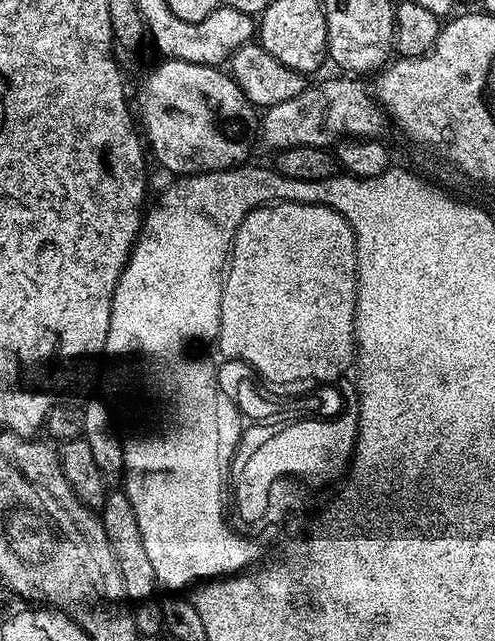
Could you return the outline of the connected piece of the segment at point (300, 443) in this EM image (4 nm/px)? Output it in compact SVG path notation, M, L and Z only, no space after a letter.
M344 406L326 424L300 424L294 428L284 429L282 434L278 434L280 442L268 440L263 436L262 442L256 442L254 448L237 447L234 452L236 461L232 464L230 494L240 496L240 488L260 488L262 508L265 498L264 487L270 476L283 471L322 472L348 466L352 459L352 451L356 448L356 423L359 417L360 413L355 407Z

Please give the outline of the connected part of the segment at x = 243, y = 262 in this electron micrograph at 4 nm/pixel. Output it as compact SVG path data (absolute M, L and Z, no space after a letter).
M269 202L244 215L244 221L232 238L232 251L224 274L219 344L221 357L241 360L255 375L257 372L258 375L265 376L272 384L292 384L295 380L336 382L347 368L349 371L353 367L356 355L356 235L344 215L324 204L299 202Z

